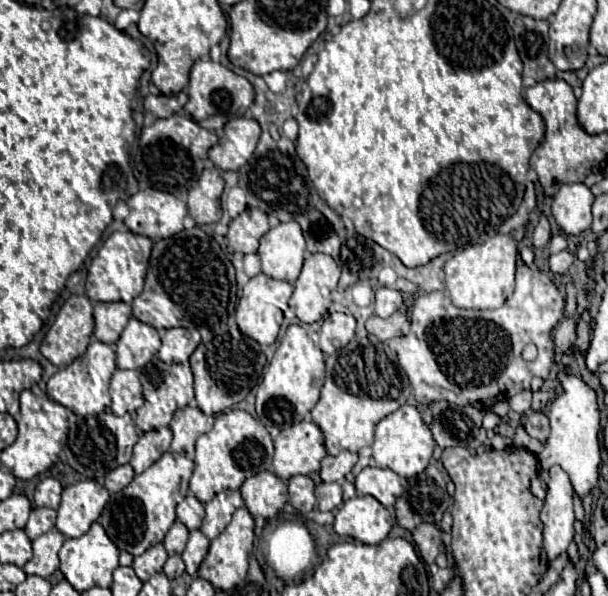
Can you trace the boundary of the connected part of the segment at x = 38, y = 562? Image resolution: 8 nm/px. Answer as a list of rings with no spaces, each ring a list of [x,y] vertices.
[[[51,529],[49,533],[37,537],[33,541],[33,559],[23,567],[27,575],[39,575],[39,577],[49,577],[53,571],[59,569],[59,549],[65,541],[65,535],[59,533],[57,529]]]

